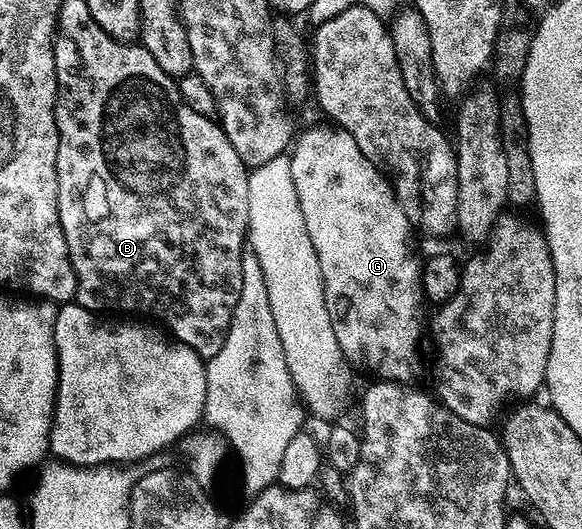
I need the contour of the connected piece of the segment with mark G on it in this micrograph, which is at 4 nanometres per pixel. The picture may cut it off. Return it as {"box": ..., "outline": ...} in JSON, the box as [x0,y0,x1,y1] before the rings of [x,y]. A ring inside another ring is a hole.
{"box":[290,121,422,380],"outline":[[[324,121],[321,127],[308,127],[303,131],[304,128],[295,136],[290,148],[290,174],[294,176],[294,189],[298,189],[298,205],[302,205],[306,233],[310,233],[314,253],[318,253],[318,265],[322,265],[326,309],[330,312],[340,351],[345,360],[352,362],[353,359],[377,371],[380,379],[411,380],[416,346],[420,343],[422,263],[412,252],[412,243],[408,240],[410,224],[396,199],[395,186],[389,176],[358,149],[358,141],[354,141],[346,129]]]}

